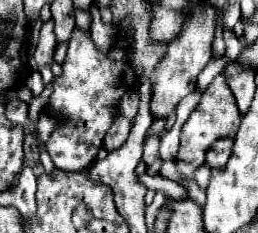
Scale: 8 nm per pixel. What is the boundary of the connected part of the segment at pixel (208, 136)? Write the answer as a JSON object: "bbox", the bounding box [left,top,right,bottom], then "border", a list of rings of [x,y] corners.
{"bbox":[177,73,241,179],"border":[[[221,73],[211,81],[207,91],[203,91],[201,101],[197,103],[195,111],[189,115],[187,123],[181,129],[181,149],[177,153],[177,171],[185,179],[193,179],[193,173],[205,163],[205,153],[209,145],[219,139],[235,137],[239,123],[241,123],[241,113],[237,109],[235,97],[231,95],[231,89],[227,87],[227,77]]]}

